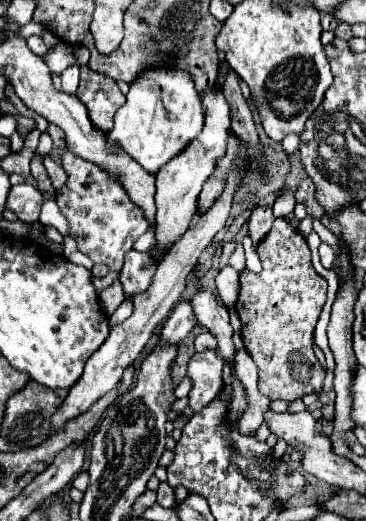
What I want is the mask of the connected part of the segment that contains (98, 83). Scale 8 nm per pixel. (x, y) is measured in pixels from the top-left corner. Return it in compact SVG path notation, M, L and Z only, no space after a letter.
M84 67L81 69L83 79L78 88L78 98L86 104L88 118L92 118L96 130L108 134L114 124L114 114L126 98L112 78Z

